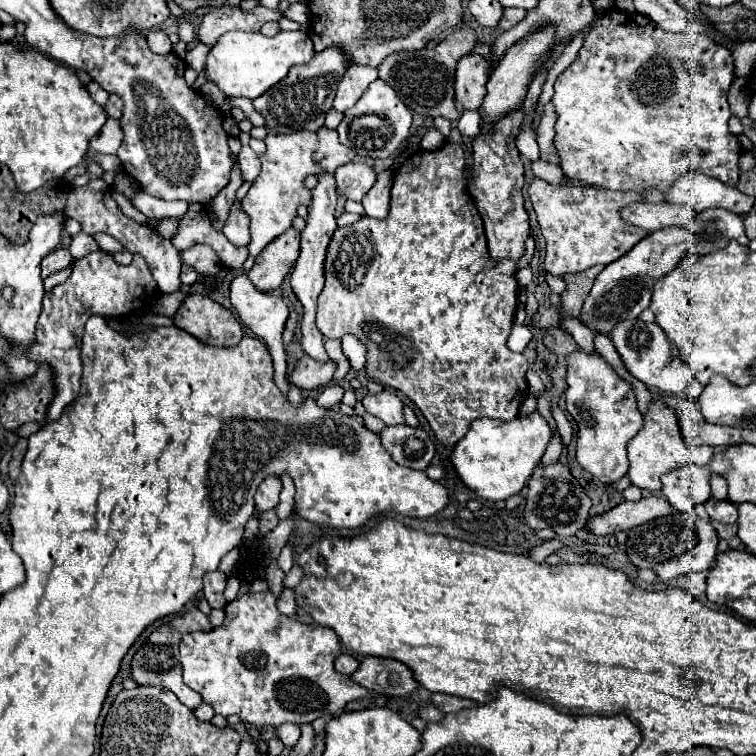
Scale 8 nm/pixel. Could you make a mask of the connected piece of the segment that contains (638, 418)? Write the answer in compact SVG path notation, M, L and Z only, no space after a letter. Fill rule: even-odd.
M578 348L566 358L566 410L578 424L576 460L594 478L612 484L628 472L626 444L642 428L642 414L636 408L632 384L622 380L602 354Z

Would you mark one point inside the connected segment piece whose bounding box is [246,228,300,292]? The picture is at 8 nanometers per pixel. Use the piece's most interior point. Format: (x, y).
(276, 261)

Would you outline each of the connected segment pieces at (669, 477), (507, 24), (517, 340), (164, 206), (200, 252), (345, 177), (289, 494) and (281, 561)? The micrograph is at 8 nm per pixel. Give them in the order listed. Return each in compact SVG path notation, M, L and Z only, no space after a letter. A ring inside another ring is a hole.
M686 464L680 468L674 468L672 472L666 472L662 476L662 496L680 512L692 514L698 504L704 504L710 498L710 470L706 466Z
M504 8L504 14L502 14L502 18L500 18L498 28L500 28L500 30L510 30L510 28L516 26L524 16L526 16L526 12L520 10L520 8Z
M514 324L514 328L512 328L512 336L508 338L510 348L512 348L514 352L522 352L522 350L530 344L530 340L532 340L532 332L530 332L530 328L524 326L524 324Z
M146 192L144 194L138 194L134 198L134 206L146 214L148 218L160 218L160 216L182 216L184 210L188 210L188 202L182 202L182 200L176 200L176 202L164 202L160 198L152 198L148 196Z
M196 244L184 252L180 252L182 264L192 266L198 274L218 274L220 272L220 260L216 252L210 246Z
M350 162L350 164L340 166L336 170L334 178L338 184L340 196L360 202L368 194L368 190L372 188L372 184L376 182L376 172L372 170L370 164Z
M280 476L284 488L280 492L280 504L276 508L276 514L280 520L284 520L286 516L290 516L292 508L294 508L294 484L292 484L292 478L290 476Z
M286 544L286 546L282 548L280 556L278 556L278 566L280 566L284 572L288 572L288 570L292 568L292 564L294 564L294 546L292 546L292 544Z

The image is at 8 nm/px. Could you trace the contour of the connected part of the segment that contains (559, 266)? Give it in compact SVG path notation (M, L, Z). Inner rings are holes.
M536 178L528 188L528 198L534 204L542 236L546 238L544 268L548 274L558 278L564 274L584 272L596 264L612 264L648 234L638 226L626 224L618 216L618 210L624 208L626 202L642 200L642 196L636 192L612 192L594 186L574 188L562 184L546 184L544 180Z

